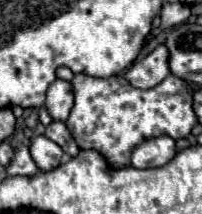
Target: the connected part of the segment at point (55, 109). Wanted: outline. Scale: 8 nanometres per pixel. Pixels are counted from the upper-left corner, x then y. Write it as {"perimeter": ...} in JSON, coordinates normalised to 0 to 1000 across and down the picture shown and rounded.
{"perimeter":[[[277,374],[228,430],[228,505],[267,561],[327,561],[366,495],[356,393],[327,374]]]}

